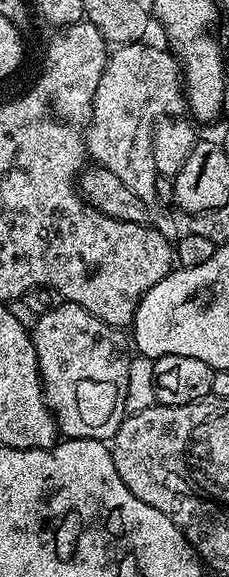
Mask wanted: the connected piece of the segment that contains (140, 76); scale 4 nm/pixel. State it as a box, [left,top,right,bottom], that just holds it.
[86,41,186,205]

